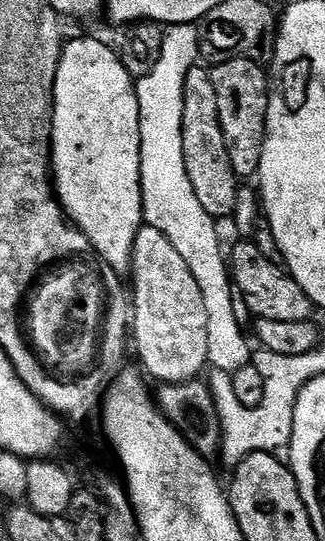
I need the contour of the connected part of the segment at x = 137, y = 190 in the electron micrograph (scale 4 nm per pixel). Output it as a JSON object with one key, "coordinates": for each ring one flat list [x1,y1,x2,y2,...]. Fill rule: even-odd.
{"coordinates":[[78,38,63,45,54,81,54,117,48,129,54,133,52,185,58,203,66,211,66,217,88,239,94,254,115,273,129,275,134,242,144,226,140,108,135,79,130,77,124,64,120,64,113,45,105,46,94,38]]}

